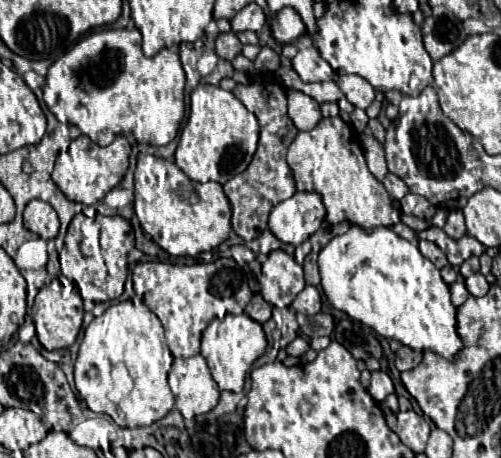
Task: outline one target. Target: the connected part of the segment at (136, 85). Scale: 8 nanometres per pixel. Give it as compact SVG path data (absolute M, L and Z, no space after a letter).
M121 28L121 30L91 32L73 50L69 50L65 56L53 62L49 66L47 82L43 86L43 100L58 121L75 124L95 144L109 146L115 134L121 136L132 134L136 142L165 146L177 136L179 124L185 116L183 88L185 88L185 72L181 68L177 52L163 48L159 54L147 58L141 50L139 30Z

